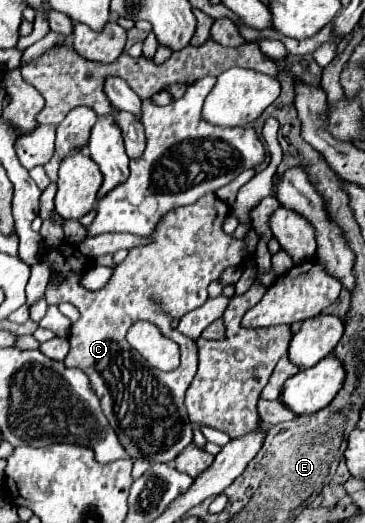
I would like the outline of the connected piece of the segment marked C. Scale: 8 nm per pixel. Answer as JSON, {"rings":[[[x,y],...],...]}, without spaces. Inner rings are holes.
{"rings":[[[206,194],[196,204],[170,210],[168,214],[162,216],[162,222],[158,222],[158,226],[154,228],[154,234],[150,234],[152,242],[138,246],[138,248],[130,248],[126,260],[114,268],[110,282],[102,290],[96,290],[96,292],[80,284],[86,272],[84,264],[88,262],[88,258],[82,252],[78,252],[68,242],[62,242],[62,246],[50,246],[50,244],[46,246],[46,254],[42,256],[42,260],[50,264],[50,282],[46,288],[46,302],[48,304],[70,302],[80,310],[78,322],[72,324],[70,352],[64,364],[80,368],[88,376],[90,386],[96,390],[102,402],[102,412],[106,414],[110,426],[118,434],[118,440],[122,442],[130,458],[144,458],[148,462],[172,462],[192,442],[192,424],[184,408],[184,392],[196,374],[198,350],[196,350],[194,340],[178,335],[174,329],[169,329],[170,318],[180,318],[184,312],[190,312],[202,306],[208,300],[208,292],[206,292],[208,284],[216,280],[218,274],[222,274],[222,270],[230,266],[242,266],[244,260],[254,256],[256,246],[258,246],[258,232],[250,228],[244,238],[234,238],[226,234],[222,230],[222,222],[228,214],[230,214],[230,206],[224,200],[220,200],[216,194]],[[150,298],[160,298],[164,304],[164,312],[156,310]],[[136,320],[154,322],[162,334],[180,346],[182,362],[176,370],[160,372],[156,368],[148,368],[146,372],[146,366],[136,366],[136,356],[132,354],[126,342],[126,332]]]}

